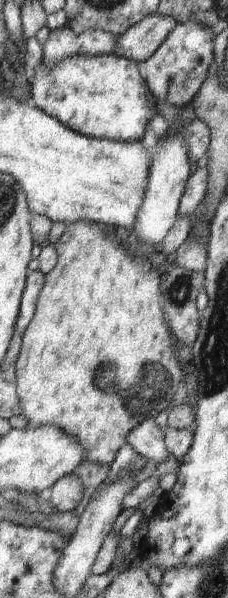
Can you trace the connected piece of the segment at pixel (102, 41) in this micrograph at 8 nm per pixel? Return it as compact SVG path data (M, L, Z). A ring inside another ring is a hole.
M64 25L49 33L43 45L44 62L48 67L68 56L104 55L114 52L118 35L101 29L87 29L75 34Z

